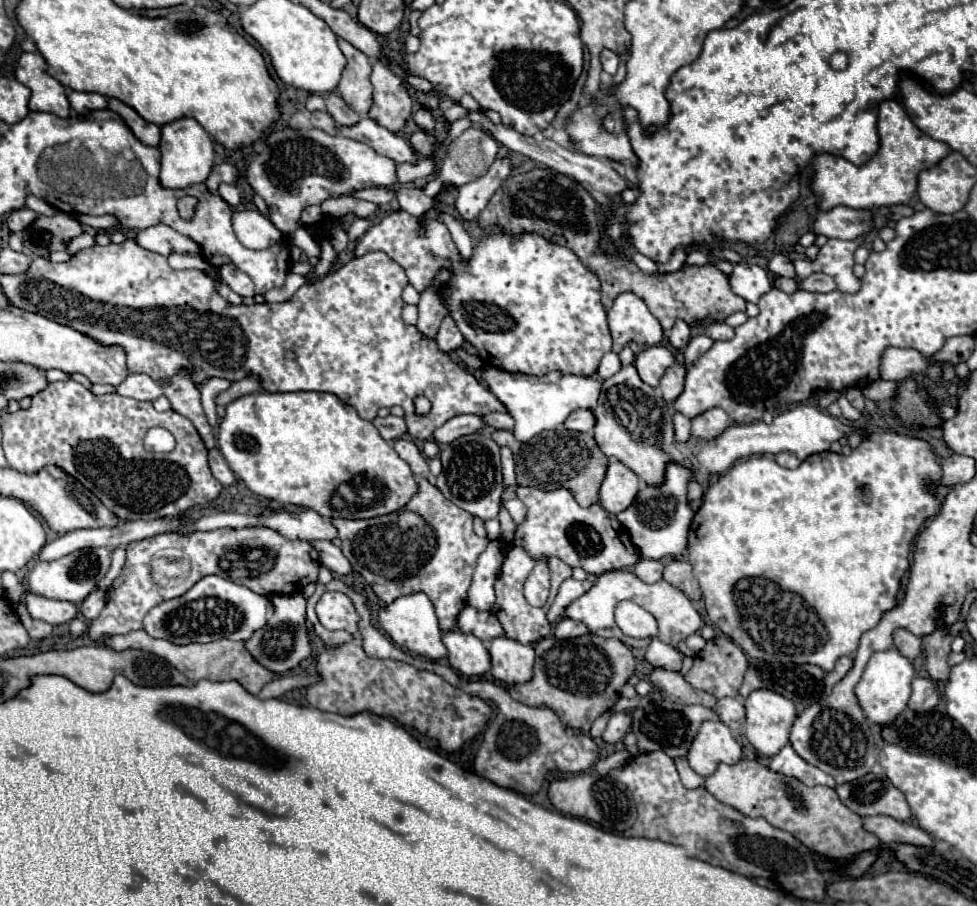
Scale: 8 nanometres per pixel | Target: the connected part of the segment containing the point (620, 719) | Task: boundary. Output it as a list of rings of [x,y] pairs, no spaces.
[[[621,712],[621,714],[613,714],[607,722],[607,728],[603,732],[603,742],[607,744],[617,744],[623,740],[623,736],[627,734],[631,726],[631,714],[629,712]]]

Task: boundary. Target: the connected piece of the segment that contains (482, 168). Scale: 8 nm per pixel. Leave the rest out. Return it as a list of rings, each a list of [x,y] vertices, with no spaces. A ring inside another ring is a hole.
[[[481,128],[465,130],[449,144],[439,176],[425,186],[425,194],[437,196],[445,182],[463,186],[477,180],[489,170],[489,166],[497,158],[497,152],[499,146],[491,134],[483,132]]]

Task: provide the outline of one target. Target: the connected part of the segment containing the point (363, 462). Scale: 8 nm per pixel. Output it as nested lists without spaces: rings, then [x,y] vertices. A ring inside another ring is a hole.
[[[253,392],[253,394],[247,394],[247,396],[241,396],[237,400],[233,400],[231,404],[227,404],[225,408],[225,416],[219,424],[219,436],[217,436],[217,442],[219,442],[219,450],[221,454],[225,456],[229,468],[247,484],[247,488],[267,500],[275,500],[279,502],[281,506],[303,506],[303,508],[311,508],[315,510],[317,514],[321,516],[327,516],[327,518],[375,518],[375,516],[383,516],[383,514],[389,514],[389,512],[395,512],[395,510],[401,510],[413,496],[413,492],[417,492],[417,482],[415,482],[415,476],[409,468],[409,464],[405,460],[399,458],[399,454],[393,450],[393,446],[389,442],[385,442],[377,428],[367,422],[367,420],[361,420],[355,412],[353,406],[341,402],[335,394],[327,394],[327,392]],[[337,488],[343,488],[347,492],[343,492],[343,508],[333,508],[331,506],[331,496]]]

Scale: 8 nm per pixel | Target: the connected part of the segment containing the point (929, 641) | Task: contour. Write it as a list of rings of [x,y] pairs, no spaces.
[[[939,622],[939,626],[921,638],[923,648],[925,648],[925,662],[927,662],[927,672],[933,680],[947,680],[949,678],[949,664],[947,664],[947,654],[951,652],[951,640],[953,636],[949,634],[949,626]]]

